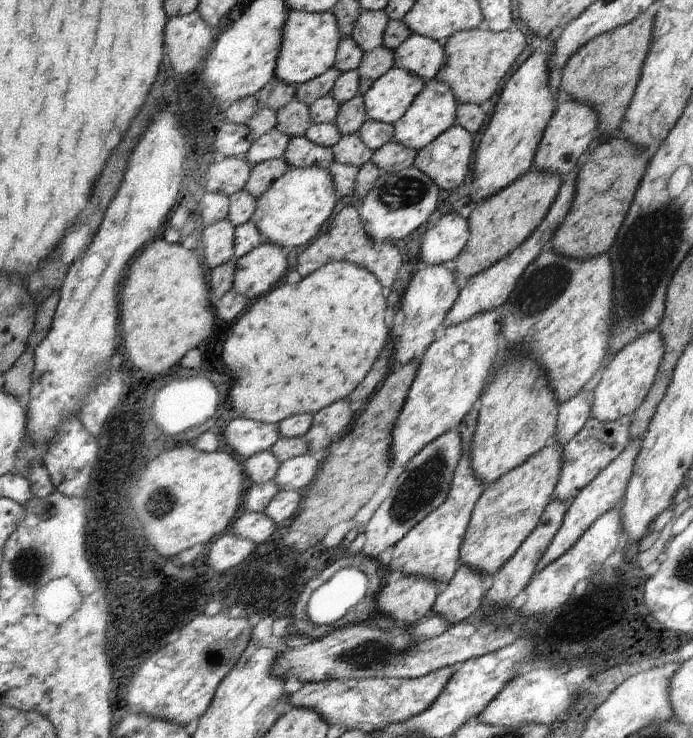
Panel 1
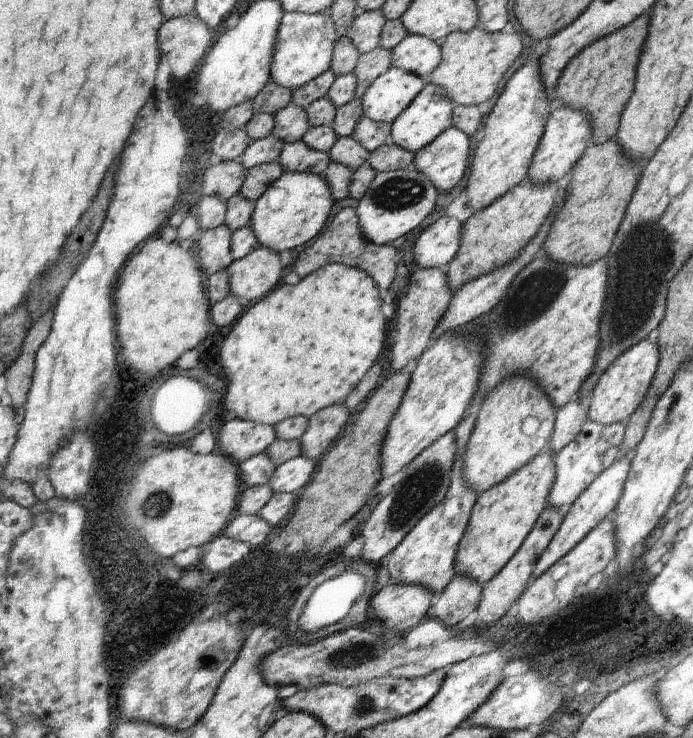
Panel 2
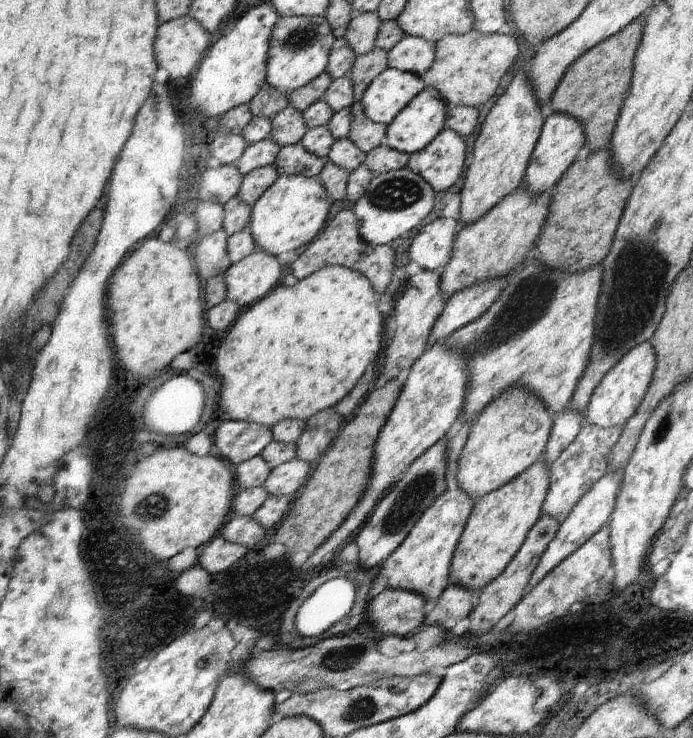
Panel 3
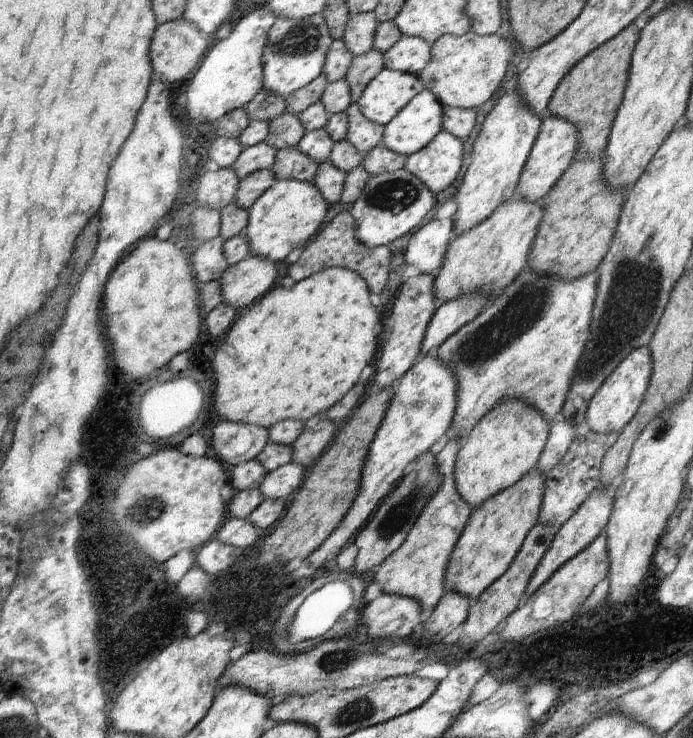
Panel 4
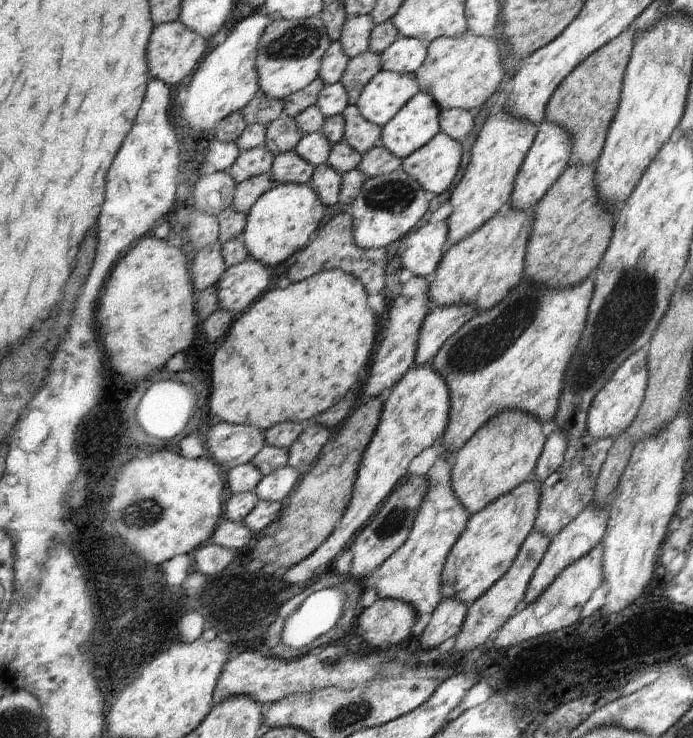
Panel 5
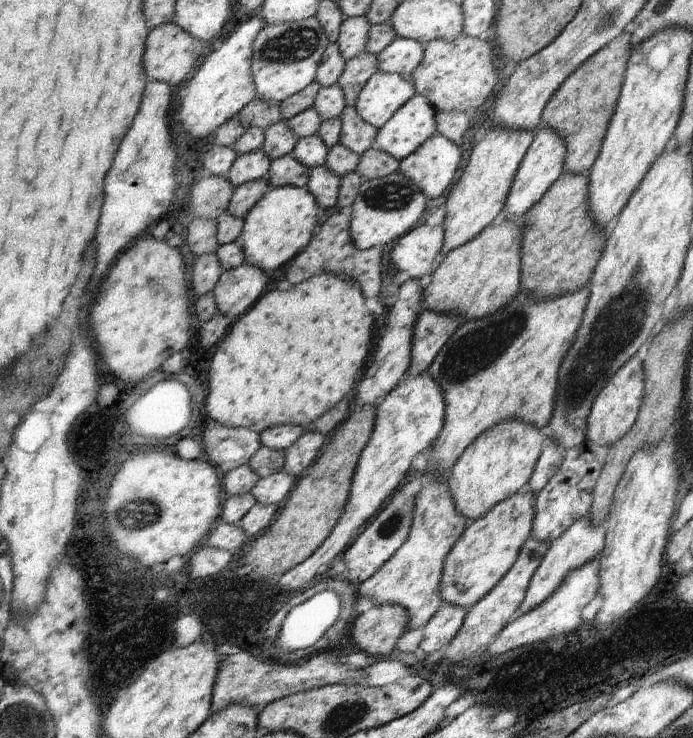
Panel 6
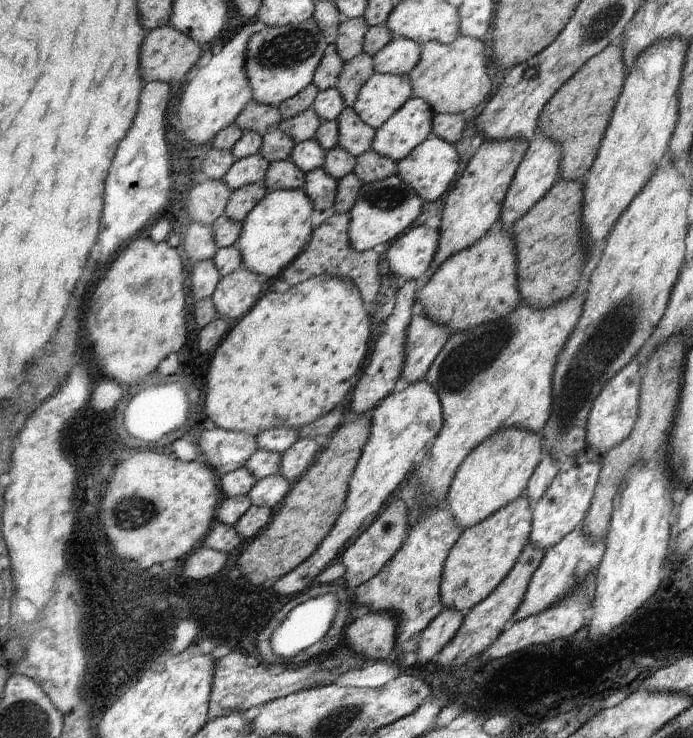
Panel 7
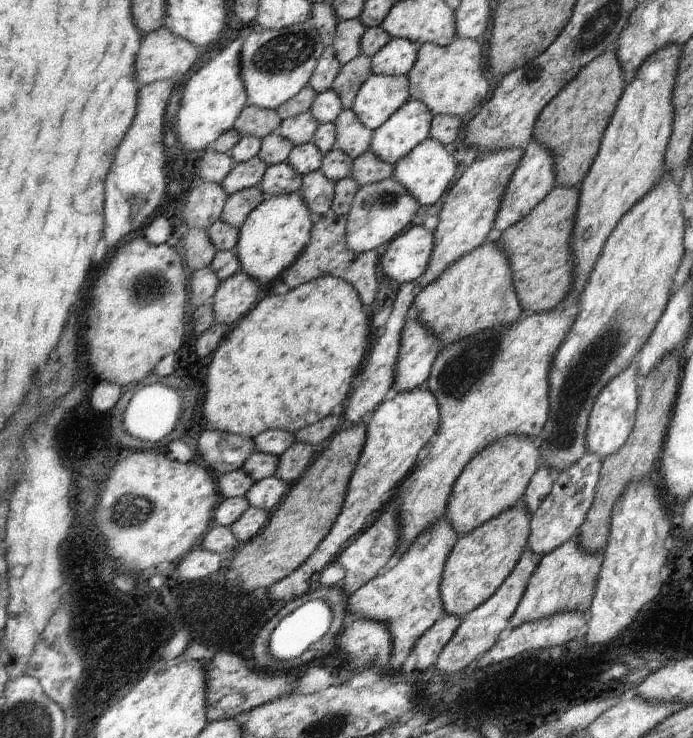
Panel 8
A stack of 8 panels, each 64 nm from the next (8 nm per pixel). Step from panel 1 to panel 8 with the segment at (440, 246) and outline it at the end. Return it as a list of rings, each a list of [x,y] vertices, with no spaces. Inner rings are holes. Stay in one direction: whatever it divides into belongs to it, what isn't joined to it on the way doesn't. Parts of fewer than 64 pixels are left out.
[[[423,226],[408,228],[380,250],[384,274],[401,284],[415,281],[424,274],[434,243],[432,231]]]

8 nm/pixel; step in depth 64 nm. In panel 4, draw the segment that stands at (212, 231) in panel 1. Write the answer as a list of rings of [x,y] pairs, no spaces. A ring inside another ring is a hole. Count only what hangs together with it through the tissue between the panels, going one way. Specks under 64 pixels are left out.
[[[218,236],[208,242],[197,244],[197,252],[192,256],[191,267],[196,282],[209,283],[218,281],[229,267],[223,253],[225,240]]]

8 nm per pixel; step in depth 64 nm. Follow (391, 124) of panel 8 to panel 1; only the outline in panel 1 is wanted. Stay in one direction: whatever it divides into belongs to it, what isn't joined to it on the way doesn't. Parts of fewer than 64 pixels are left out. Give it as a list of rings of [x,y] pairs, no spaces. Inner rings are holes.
[[[436,79],[426,81],[424,88],[420,91],[420,94],[416,95],[414,102],[408,107],[404,116],[393,124],[395,128],[394,142],[419,151],[445,130],[457,125],[455,121],[457,106],[458,102],[447,84],[441,83]]]

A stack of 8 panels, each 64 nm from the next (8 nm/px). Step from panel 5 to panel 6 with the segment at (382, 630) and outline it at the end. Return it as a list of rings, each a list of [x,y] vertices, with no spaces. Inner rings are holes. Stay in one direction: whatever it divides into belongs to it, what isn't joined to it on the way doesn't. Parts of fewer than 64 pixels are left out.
[[[374,605],[373,608],[358,616],[358,622],[354,620],[352,624],[352,638],[356,642],[356,646],[360,648],[369,657],[374,654],[384,656],[390,653],[396,647],[403,647],[407,641],[407,636],[404,634],[407,630],[409,616],[400,605]]]

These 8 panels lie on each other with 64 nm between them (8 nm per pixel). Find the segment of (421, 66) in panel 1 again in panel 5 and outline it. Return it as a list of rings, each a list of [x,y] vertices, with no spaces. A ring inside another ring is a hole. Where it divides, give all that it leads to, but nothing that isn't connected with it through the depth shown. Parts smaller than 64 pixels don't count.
[[[399,36],[379,55],[382,70],[415,73],[426,58],[427,44],[412,37]]]

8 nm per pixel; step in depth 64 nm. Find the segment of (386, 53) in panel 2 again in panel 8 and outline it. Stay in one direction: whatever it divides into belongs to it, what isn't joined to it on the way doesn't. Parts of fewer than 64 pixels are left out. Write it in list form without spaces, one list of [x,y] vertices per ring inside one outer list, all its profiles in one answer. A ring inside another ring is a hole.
[[[362,54],[341,65],[331,89],[340,97],[344,109],[353,107],[353,100],[371,73],[371,66],[371,57]]]

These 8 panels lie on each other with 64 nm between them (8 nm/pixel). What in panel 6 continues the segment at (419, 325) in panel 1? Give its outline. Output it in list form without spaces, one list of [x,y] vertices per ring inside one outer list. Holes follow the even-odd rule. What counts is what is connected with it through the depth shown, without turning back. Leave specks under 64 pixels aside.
[[[408,279],[399,288],[398,299],[390,308],[390,312],[387,312],[386,326],[382,330],[382,336],[376,342],[372,364],[356,388],[356,402],[360,406],[376,406],[384,396],[397,387],[398,380],[405,376],[411,361],[411,336],[417,316],[420,314],[421,301],[423,301],[423,288],[419,285],[419,281]]]

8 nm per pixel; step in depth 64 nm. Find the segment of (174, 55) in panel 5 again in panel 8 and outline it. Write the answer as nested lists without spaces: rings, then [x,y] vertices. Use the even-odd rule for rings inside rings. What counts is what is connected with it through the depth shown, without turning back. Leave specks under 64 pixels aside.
[[[164,27],[151,33],[146,33],[144,36],[146,38],[142,38],[142,46],[140,46],[140,54],[138,54],[136,70],[134,70],[136,72],[136,80],[142,86],[162,79],[169,80],[173,84],[180,83],[186,77],[186,74],[190,72],[194,62],[201,60],[198,58],[202,58],[202,49],[194,46],[186,39],[173,35]]]

